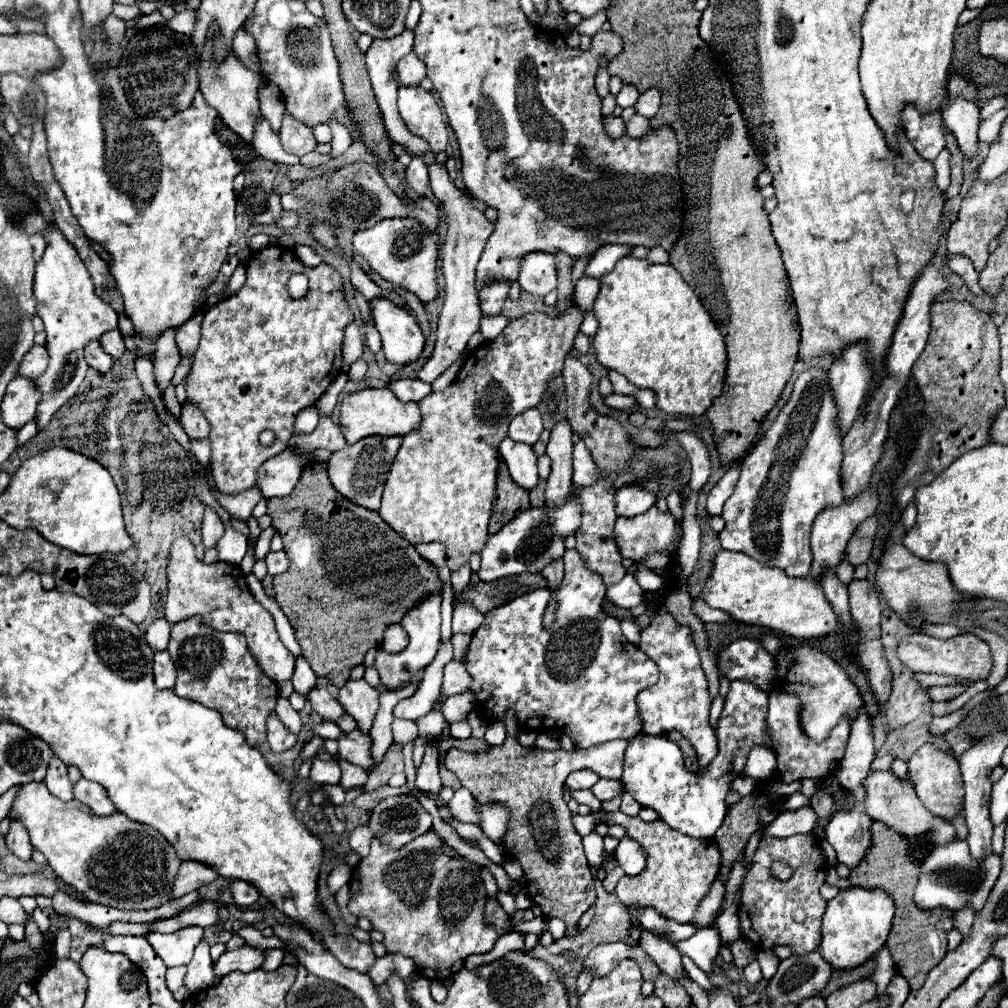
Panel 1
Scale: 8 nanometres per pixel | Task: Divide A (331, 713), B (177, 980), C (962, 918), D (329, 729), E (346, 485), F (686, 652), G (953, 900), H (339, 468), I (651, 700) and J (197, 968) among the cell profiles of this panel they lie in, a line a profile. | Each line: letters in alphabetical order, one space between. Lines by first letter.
A
B
C
D
E H
F I
G
J

